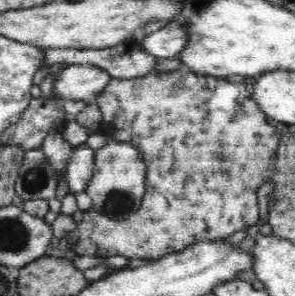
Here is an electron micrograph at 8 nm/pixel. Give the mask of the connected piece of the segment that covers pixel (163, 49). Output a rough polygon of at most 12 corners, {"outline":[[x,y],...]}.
{"outline":[[172,21],[139,43],[154,57],[176,58],[188,32]]}

